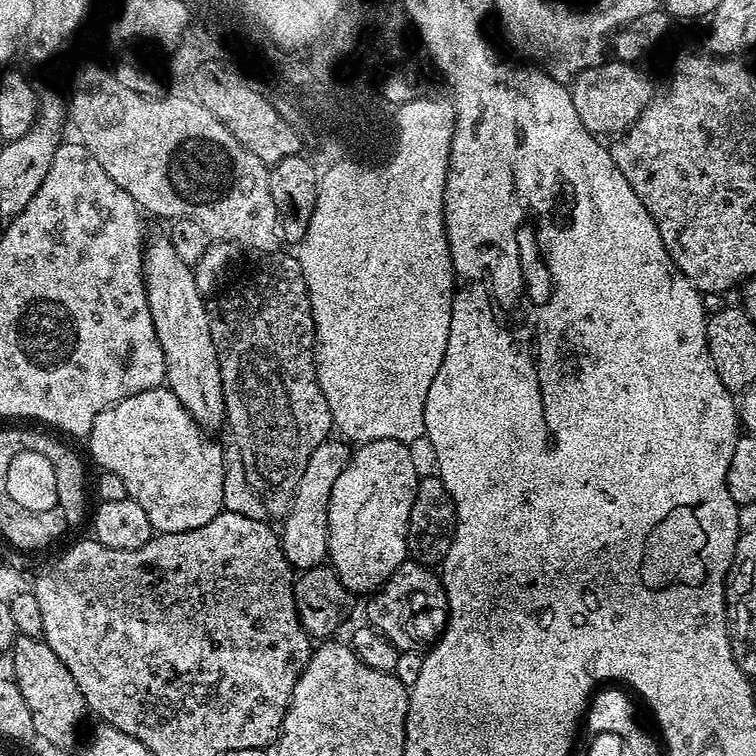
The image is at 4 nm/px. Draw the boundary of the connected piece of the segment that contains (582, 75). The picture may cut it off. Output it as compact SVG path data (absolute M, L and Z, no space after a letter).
M612 58L593 68L582 69L581 72L575 73L573 80L576 81L571 81L570 84L572 101L578 110L582 126L586 126L588 132L600 138L604 138L607 132L627 132L654 98L651 78L642 69L635 68L632 62L620 60Z

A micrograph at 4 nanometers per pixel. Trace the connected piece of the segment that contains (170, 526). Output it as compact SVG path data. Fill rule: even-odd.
M161 386L159 388L151 388L150 390L142 390L130 398L119 400L106 410L102 410L98 414L98 418L94 418L92 429L88 431L86 437L86 443L88 443L88 452L92 455L93 462L98 466L97 469L109 472L110 474L118 474L118 478L122 478L122 482L126 482L128 499L138 502L138 506L142 506L142 510L146 510L146 518L150 518L150 526L153 533L159 534L162 532L198 530L198 526L206 526L206 522L213 520L223 509L222 486L224 485L225 449L223 447L219 448L208 436L211 435L205 429L200 428L198 422L194 422L194 418L190 418L186 406L182 406L182 402L178 402L176 395L166 386Z

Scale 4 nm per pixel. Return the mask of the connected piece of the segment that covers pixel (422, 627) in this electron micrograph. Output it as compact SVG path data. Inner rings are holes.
M409 558L398 566L398 570L394 570L394 574L390 574L390 578L380 589L367 597L367 623L377 628L386 638L390 638L396 648L419 649L424 636L432 632L432 620L448 615L448 599L443 579L432 572L435 571L429 565L418 564Z

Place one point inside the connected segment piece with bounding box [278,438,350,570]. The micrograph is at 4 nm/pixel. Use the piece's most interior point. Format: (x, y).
(304, 539)

